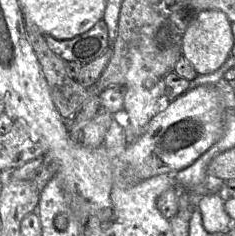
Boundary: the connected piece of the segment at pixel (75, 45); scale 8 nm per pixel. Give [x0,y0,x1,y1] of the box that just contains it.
[44,20,108,65]

